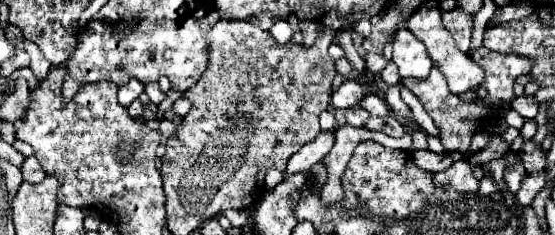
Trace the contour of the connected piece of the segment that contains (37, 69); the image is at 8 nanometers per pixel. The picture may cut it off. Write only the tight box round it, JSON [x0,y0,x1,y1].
[24,41,52,81]

